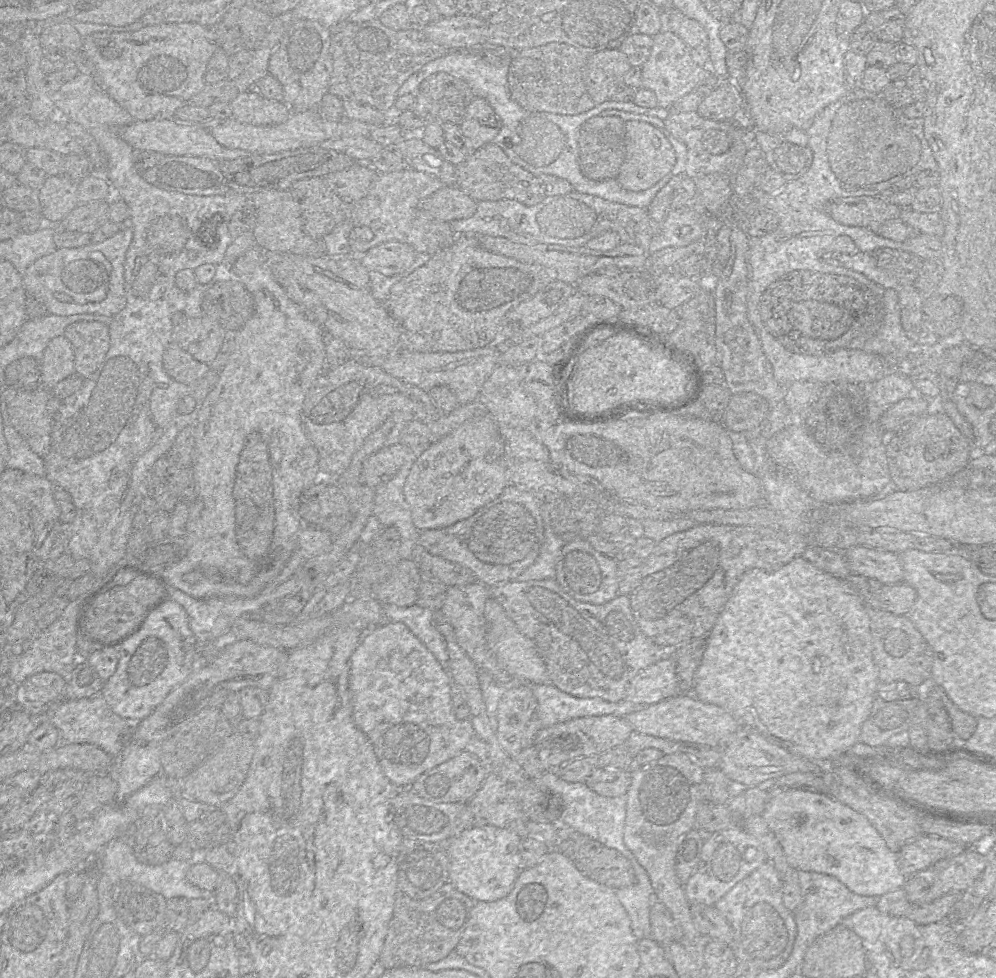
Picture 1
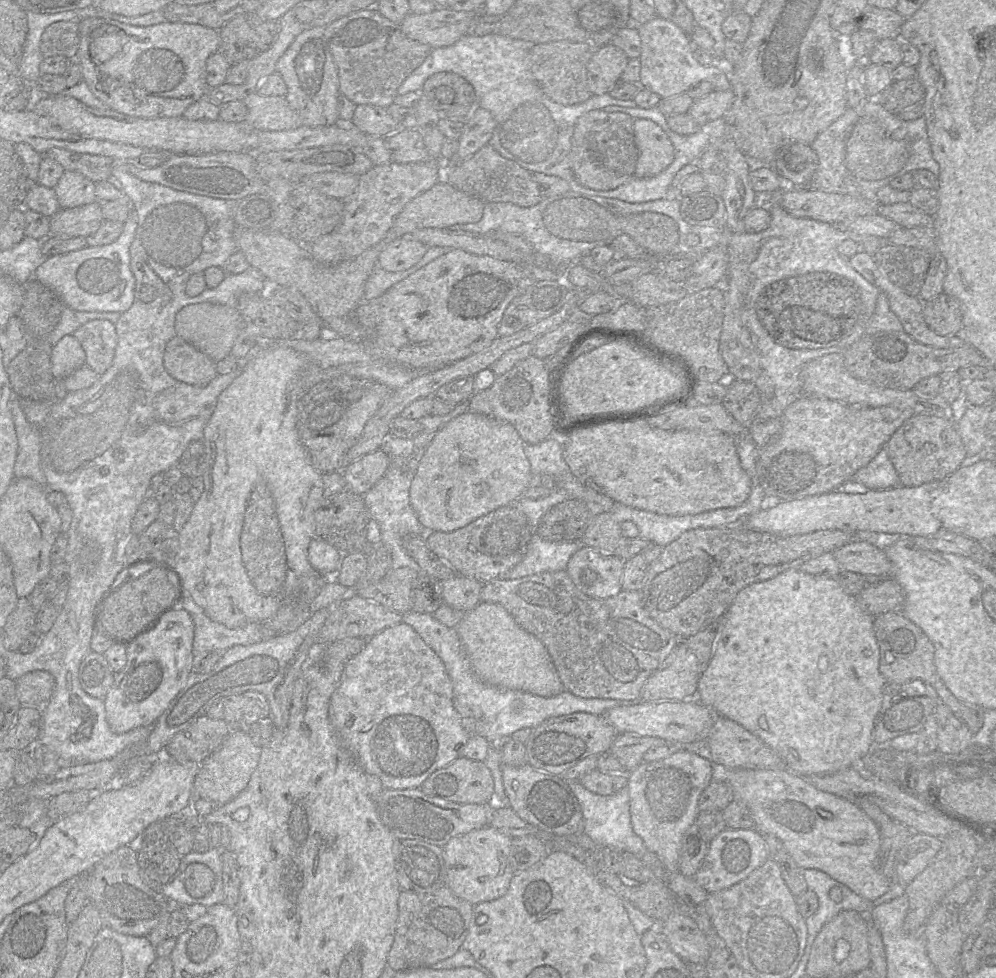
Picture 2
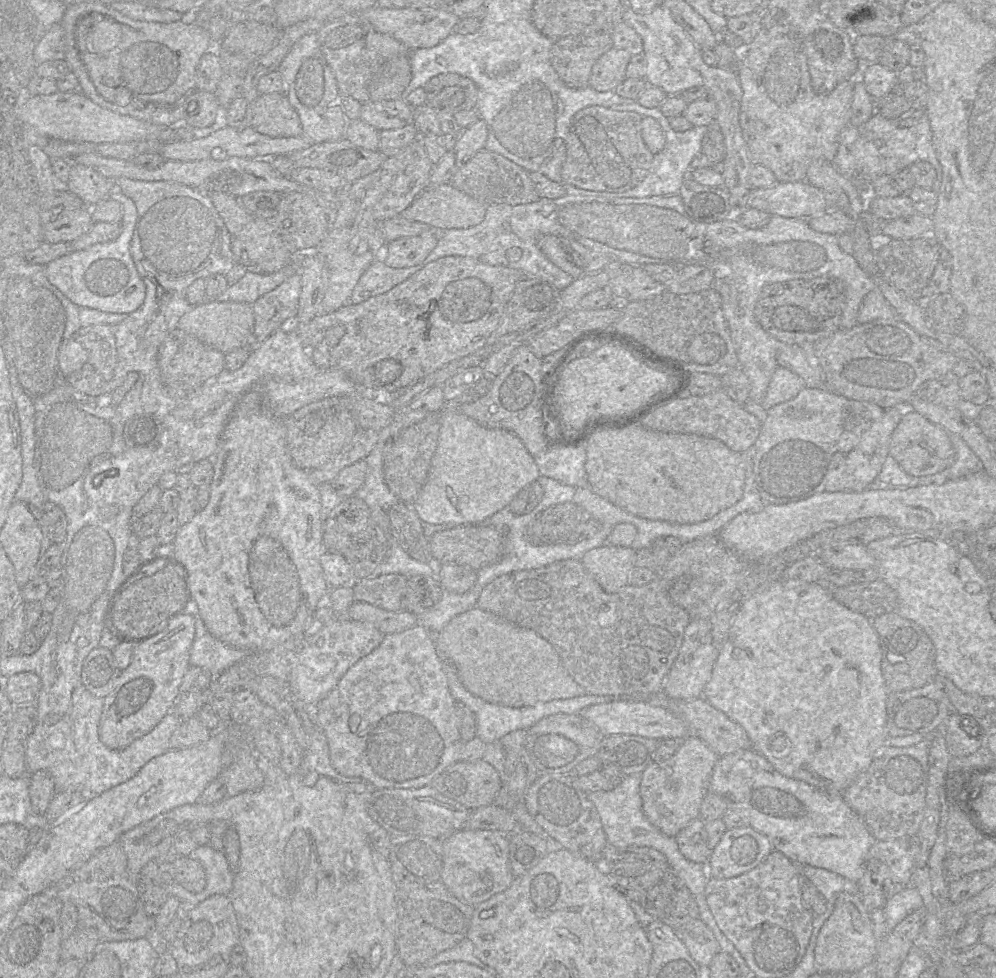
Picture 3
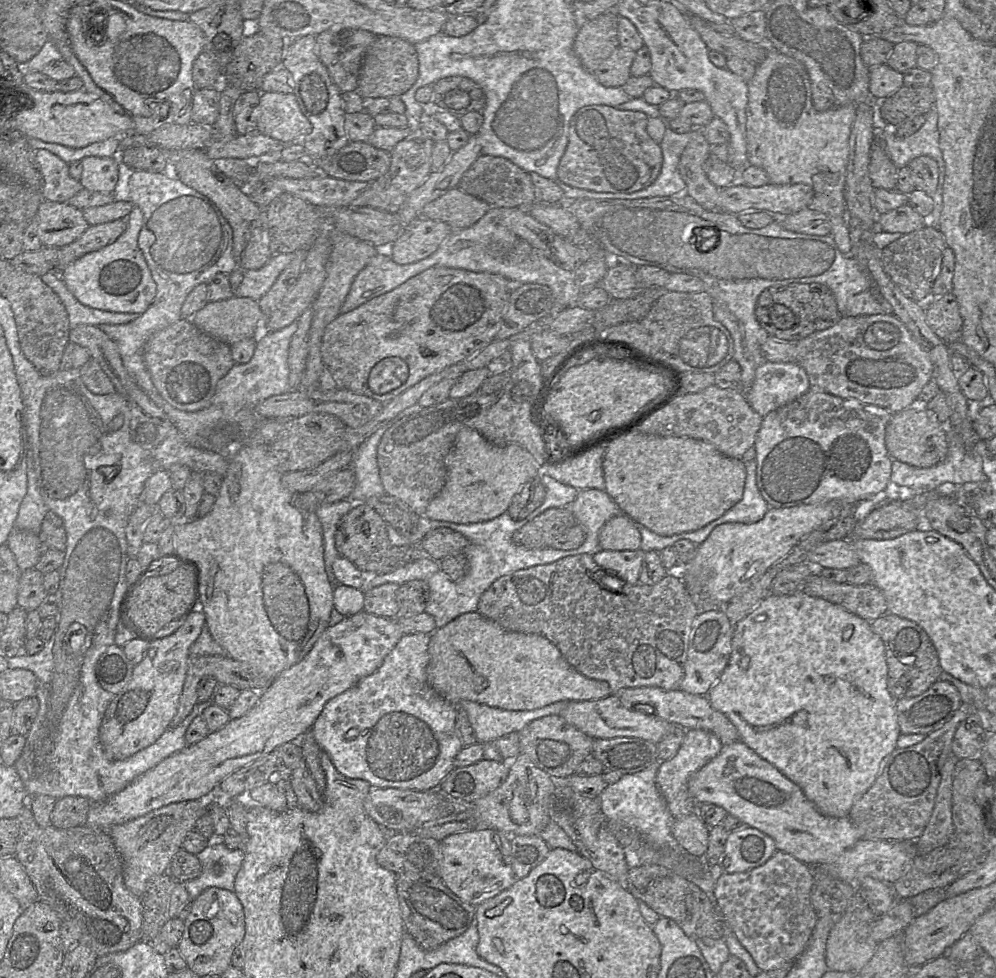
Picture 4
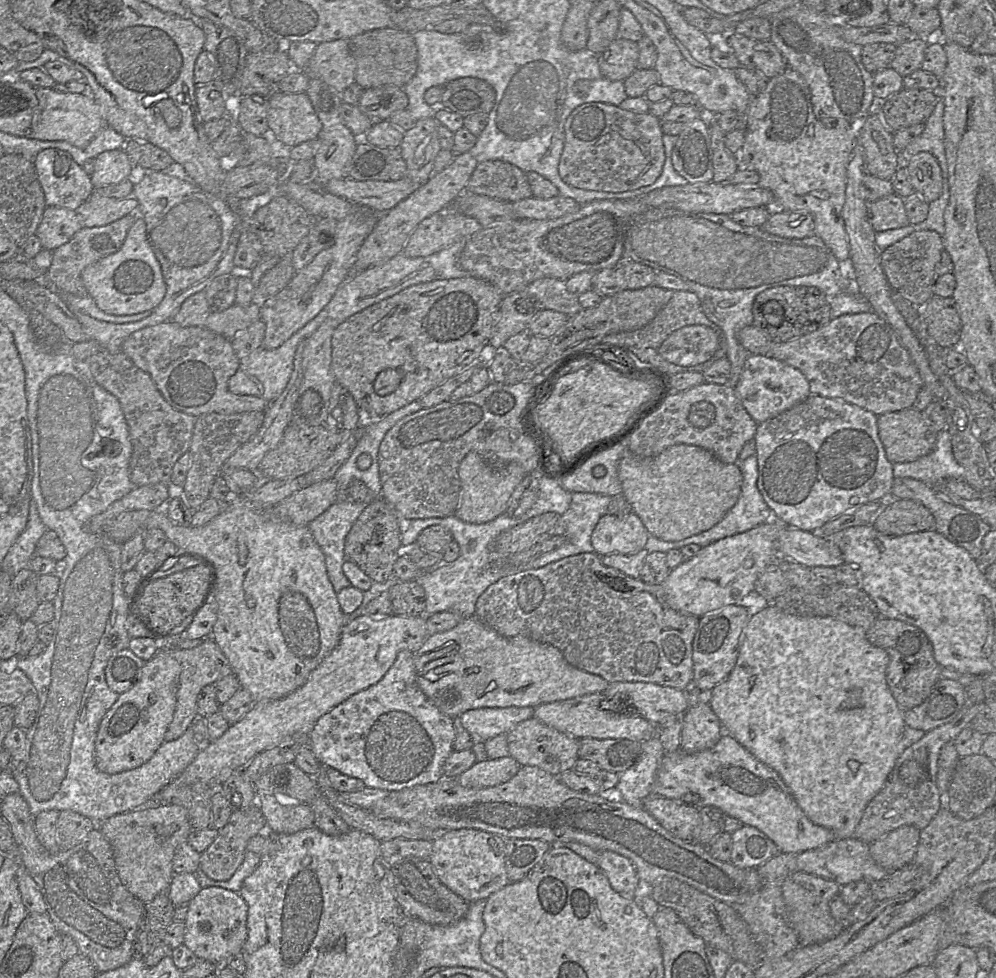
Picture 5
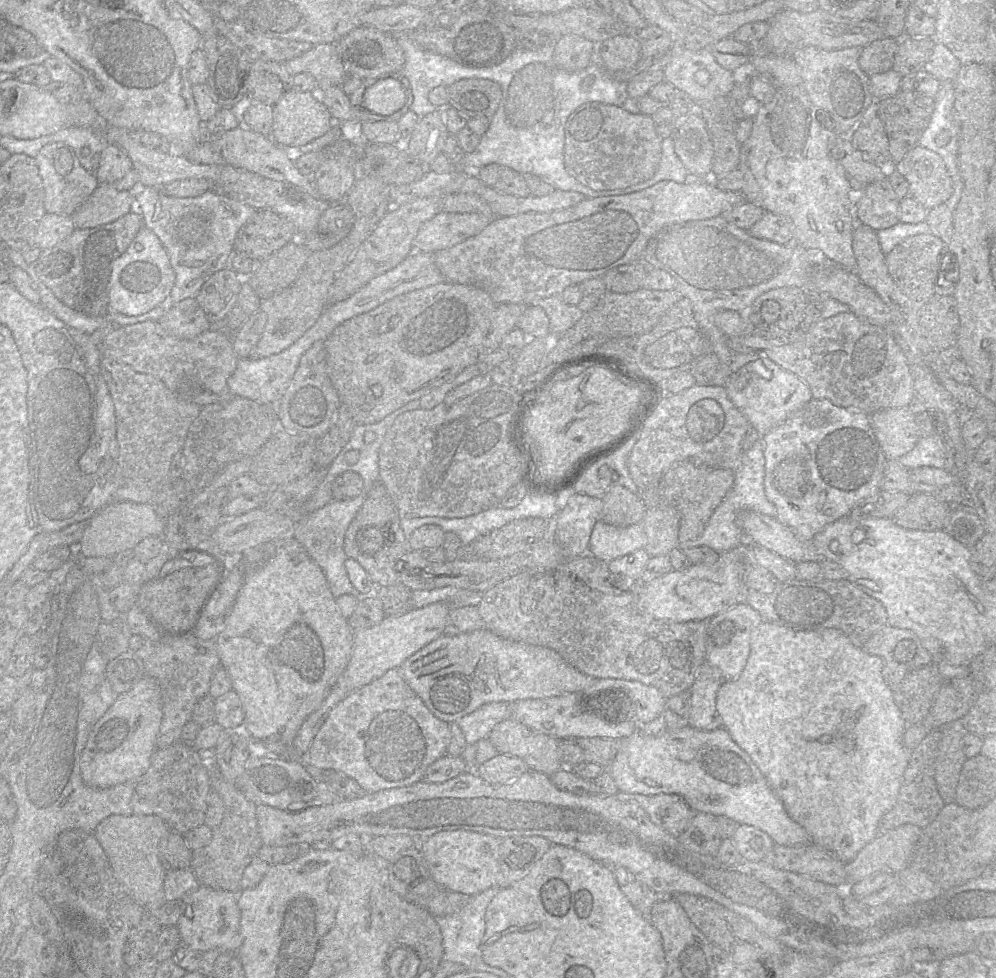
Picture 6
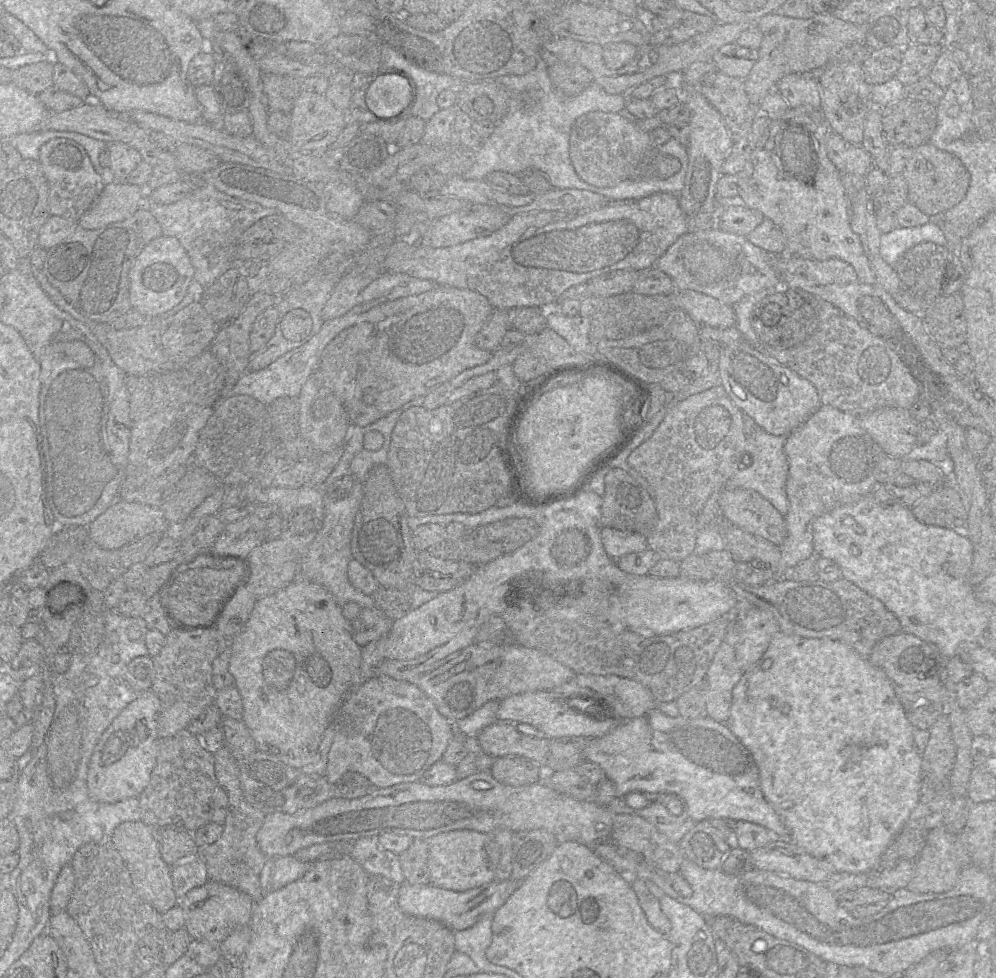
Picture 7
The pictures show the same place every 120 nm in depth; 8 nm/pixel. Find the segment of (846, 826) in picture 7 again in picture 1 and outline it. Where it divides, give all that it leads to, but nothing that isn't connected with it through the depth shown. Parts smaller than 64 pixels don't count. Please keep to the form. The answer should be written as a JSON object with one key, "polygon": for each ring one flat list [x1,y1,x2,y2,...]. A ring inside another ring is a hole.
{"polygon":[[798,556,776,571,752,569,742,575,709,633,706,650,694,675,693,695,704,703,723,708,741,726,756,730,787,751,811,761,827,763,860,741,862,725,870,716,880,683,878,668,873,661,873,648,869,607,845,580,818,569,804,556]]}

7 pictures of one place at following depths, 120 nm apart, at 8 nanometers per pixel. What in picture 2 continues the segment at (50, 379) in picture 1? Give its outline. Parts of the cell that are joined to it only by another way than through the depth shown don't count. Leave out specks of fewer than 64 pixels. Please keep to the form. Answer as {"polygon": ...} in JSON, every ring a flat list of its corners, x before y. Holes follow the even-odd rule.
{"polygon":[[72,334,65,335,53,347,51,370,54,380,64,380,84,364,84,350]]}

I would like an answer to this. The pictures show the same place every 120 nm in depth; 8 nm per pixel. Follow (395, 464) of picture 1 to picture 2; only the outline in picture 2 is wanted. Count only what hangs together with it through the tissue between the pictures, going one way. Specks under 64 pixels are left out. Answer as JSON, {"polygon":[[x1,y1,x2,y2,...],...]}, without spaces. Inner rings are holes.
{"polygon":[[378,448,348,464,344,467,342,474,346,488,363,496,385,475,389,463,388,455]]}

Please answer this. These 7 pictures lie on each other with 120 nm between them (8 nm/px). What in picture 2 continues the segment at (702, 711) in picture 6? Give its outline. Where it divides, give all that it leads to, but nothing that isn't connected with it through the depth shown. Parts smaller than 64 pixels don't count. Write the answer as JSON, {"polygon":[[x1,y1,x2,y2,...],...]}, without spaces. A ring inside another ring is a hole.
{"polygon":[[705,743,690,748,676,746,676,750,667,758,653,762,642,762,628,773,630,816,633,831,654,853,668,873,679,871,681,840,685,831,695,823,699,813,698,800,702,791,718,775,717,768,705,754]]}

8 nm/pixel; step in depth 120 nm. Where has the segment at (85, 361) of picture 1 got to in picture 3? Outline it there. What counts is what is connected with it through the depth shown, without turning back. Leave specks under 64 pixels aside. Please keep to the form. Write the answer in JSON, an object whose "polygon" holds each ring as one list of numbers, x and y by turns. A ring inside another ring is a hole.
{"polygon":[[91,325,79,329,73,339,88,352,87,362,107,382,112,379,117,365,116,340,109,325]]}

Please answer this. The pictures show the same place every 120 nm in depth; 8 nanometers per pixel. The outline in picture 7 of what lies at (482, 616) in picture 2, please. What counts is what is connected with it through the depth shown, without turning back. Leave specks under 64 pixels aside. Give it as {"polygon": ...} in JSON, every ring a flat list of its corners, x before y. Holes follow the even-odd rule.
{"polygon":[[476,642,443,659,438,659,434,649,412,660,384,660,376,674,414,684,451,722,467,717,491,700,503,700,526,692,550,691,576,675,570,668,534,648,519,644,484,645]]}

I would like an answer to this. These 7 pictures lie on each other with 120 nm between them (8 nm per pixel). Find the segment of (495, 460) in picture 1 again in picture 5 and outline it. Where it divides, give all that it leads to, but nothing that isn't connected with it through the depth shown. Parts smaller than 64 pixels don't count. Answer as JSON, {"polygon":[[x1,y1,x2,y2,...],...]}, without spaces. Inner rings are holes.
{"polygon":[[474,451,469,452,461,461,458,474,461,483,460,501,454,516,472,524,490,522,505,513,512,493,526,475,517,463,492,468]]}

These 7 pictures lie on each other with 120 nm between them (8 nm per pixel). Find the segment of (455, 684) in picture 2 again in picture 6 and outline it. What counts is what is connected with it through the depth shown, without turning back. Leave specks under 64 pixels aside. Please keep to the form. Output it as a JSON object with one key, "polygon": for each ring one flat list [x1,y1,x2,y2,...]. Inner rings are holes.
{"polygon":[[492,702,484,704,472,713,456,721,468,745,485,739,495,725,512,717,512,703]]}

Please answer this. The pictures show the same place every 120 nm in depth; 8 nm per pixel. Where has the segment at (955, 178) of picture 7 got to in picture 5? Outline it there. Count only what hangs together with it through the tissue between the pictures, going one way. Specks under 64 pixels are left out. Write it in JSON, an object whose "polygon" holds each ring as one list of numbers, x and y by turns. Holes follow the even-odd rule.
{"polygon":[[920,152,904,161,914,192,928,204,942,193,941,168,937,159,929,152]]}

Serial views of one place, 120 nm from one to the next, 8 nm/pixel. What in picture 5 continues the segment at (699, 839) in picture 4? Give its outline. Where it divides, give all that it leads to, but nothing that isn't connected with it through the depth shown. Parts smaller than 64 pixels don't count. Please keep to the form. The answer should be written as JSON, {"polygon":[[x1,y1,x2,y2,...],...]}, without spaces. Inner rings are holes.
{"polygon":[[652,794,643,801,642,807,675,837,685,841,694,841,695,831,700,825,700,814,697,807,681,800,668,799]]}

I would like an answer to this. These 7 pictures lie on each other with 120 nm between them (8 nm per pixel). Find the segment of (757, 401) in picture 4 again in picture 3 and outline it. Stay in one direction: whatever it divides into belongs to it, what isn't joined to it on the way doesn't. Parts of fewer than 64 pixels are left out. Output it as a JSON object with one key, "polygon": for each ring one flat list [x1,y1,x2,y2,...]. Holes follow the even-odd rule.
{"polygon":[[777,367,760,405,768,411,780,403,795,398,803,388,805,383,801,377,784,367]]}

